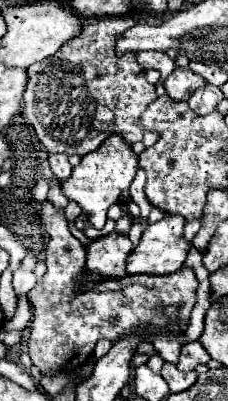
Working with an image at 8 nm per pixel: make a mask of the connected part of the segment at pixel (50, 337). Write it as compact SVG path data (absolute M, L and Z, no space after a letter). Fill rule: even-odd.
M48 201L42 203L42 225L48 235L48 245L46 245L46 275L42 277L42 283L34 287L28 293L30 303L34 305L34 317L30 323L30 337L26 341L28 353L32 363L40 369L42 375L50 375L54 371L76 371L80 365L92 357L92 351L100 339L110 339L110 341L120 341L124 337L130 337L130 333L140 333L142 331L154 331L154 329L166 329L168 325L176 323L180 329L180 335L188 327L188 317L190 311L196 303L196 289L198 289L198 277L190 267L182 267L178 273L156 277L156 275L126 275L118 279L100 279L92 283L92 287L82 289L78 279L84 277L84 265L86 265L86 247L70 233L68 221L62 215L60 209L54 209ZM98 285L116 285L116 289L98 289ZM170 305L178 307L176 321L172 321L166 313Z

